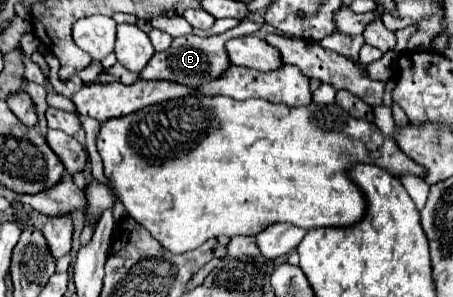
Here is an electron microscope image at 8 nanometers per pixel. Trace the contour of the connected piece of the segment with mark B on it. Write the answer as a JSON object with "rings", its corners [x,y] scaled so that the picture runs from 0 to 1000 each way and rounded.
{"rings":[[[536,74],[514,94],[514,101],[501,101],[483,121],[461,121],[461,128],[439,128],[439,121],[426,121],[426,114],[413,114],[413,121],[400,121],[400,128],[386,128],[377,141],[377,162],[369,175],[347,175],[338,182],[338,195],[329,202],[329,215],[320,222],[320,236],[311,242],[311,263],[316,269],[369,269],[369,276],[391,276],[391,283],[404,283],[422,303],[439,296],[453,283],[453,263],[457,269],[475,269],[483,256],[492,256],[501,242],[501,229],[510,222],[506,209],[506,189],[497,175],[497,141],[506,128],[519,128],[519,121],[532,121],[532,114],[545,114]]]}

